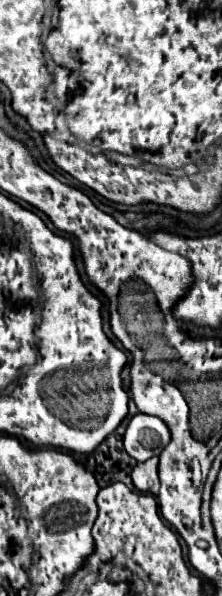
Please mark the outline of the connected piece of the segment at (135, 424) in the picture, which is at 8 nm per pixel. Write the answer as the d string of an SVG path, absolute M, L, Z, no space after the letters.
M134 415L122 437L124 449L136 461L148 461L168 445L170 431L168 427L152 415Z

